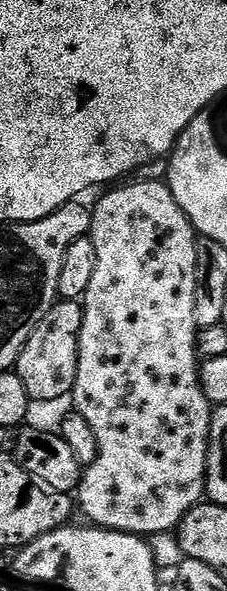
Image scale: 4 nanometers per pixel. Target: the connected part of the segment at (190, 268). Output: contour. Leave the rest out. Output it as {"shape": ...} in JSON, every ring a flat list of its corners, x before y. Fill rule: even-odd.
{"shape":[[129,182,106,190,104,192,106,195,91,207,91,229,87,237,95,245,95,274,91,276,91,285,87,285,87,293,83,300,85,312,83,313,83,329,79,337,79,369,75,373,71,407,83,417,83,421,87,421,87,425,91,425,91,433,95,433,97,442,97,459,84,468,81,483,75,492,75,503,80,514,82,511,89,518,86,520,92,526,103,527,107,531,124,531,126,535,148,537,164,531,173,531,181,524,185,514,196,503,205,499,211,405,199,381,197,354,199,328,195,321,195,253,199,236,194,231,187,213,179,209,179,201,175,201,168,182]]}

